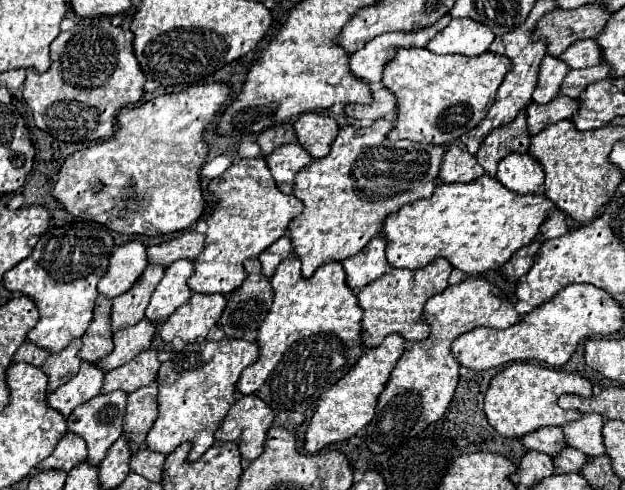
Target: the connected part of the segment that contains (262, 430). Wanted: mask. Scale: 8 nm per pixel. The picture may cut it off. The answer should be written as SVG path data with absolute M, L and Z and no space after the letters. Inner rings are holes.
M242 396L224 418L224 424L220 424L216 438L224 442L240 442L242 458L254 460L264 452L274 416L276 412L258 396Z

